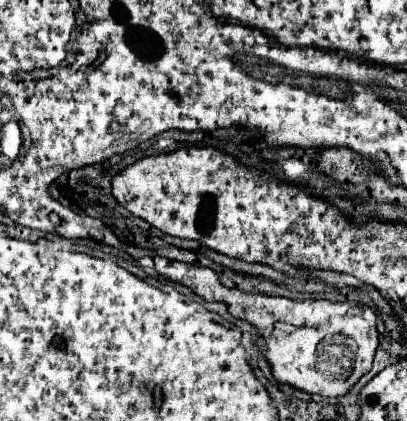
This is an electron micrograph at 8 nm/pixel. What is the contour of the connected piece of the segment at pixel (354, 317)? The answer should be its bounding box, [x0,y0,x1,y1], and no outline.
[156,257,378,397]

